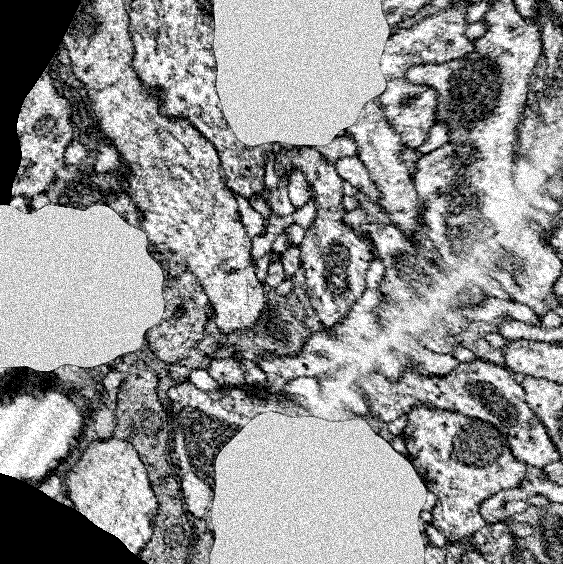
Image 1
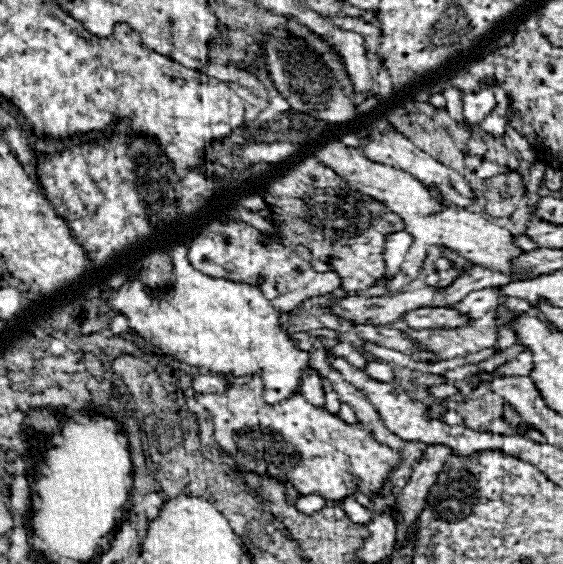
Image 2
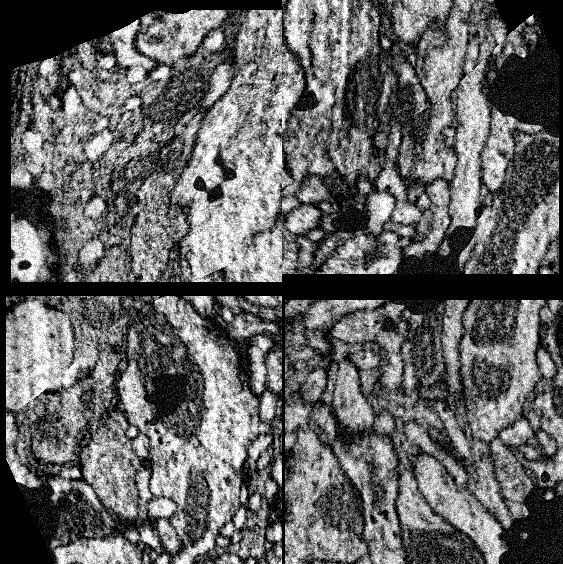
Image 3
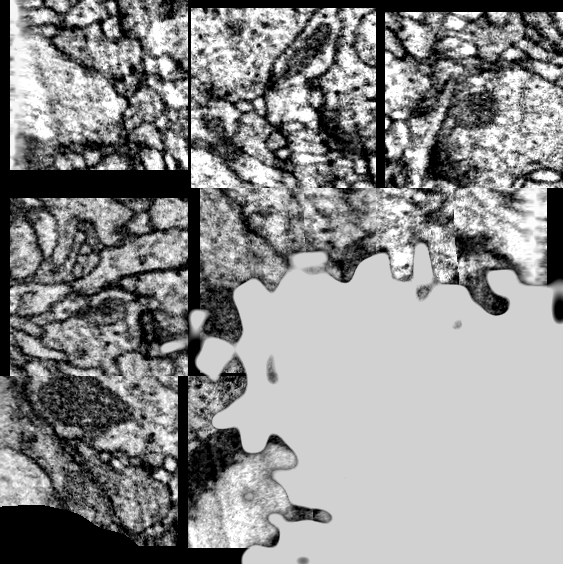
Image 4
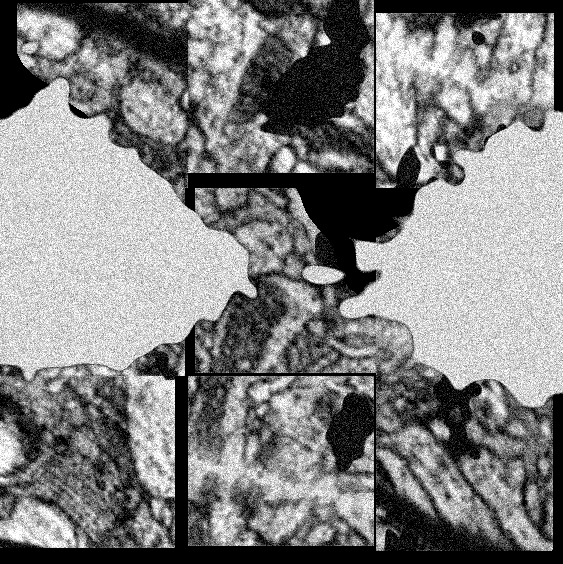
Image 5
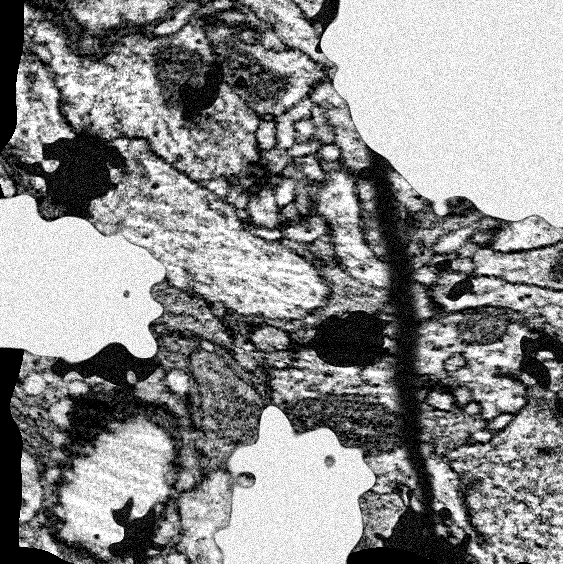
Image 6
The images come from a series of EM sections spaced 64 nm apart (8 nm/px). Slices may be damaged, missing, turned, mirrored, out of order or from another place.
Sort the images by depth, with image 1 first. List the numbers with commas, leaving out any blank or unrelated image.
1, 3, 6, 5, 4, 2

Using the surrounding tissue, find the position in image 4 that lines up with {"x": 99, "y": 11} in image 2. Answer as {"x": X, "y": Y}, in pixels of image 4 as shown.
{"x": 445, "y": 205}

